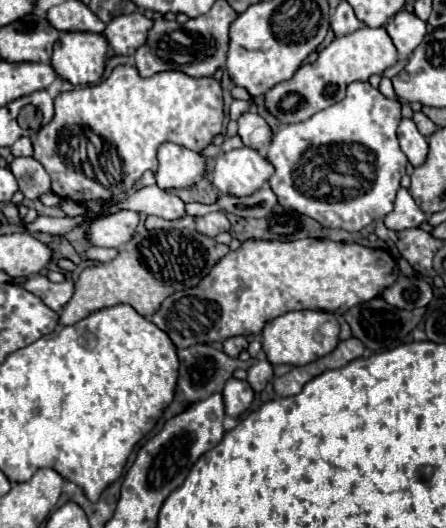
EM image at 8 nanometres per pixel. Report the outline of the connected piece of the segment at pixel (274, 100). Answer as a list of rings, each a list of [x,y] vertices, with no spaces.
[[[360,28],[352,34],[334,38],[330,46],[320,50],[312,64],[302,64],[292,80],[280,82],[264,94],[264,108],[284,126],[292,122],[304,122],[312,114],[334,106],[344,100],[350,82],[368,80],[372,74],[382,74],[386,68],[394,66],[398,52],[384,28]]]

